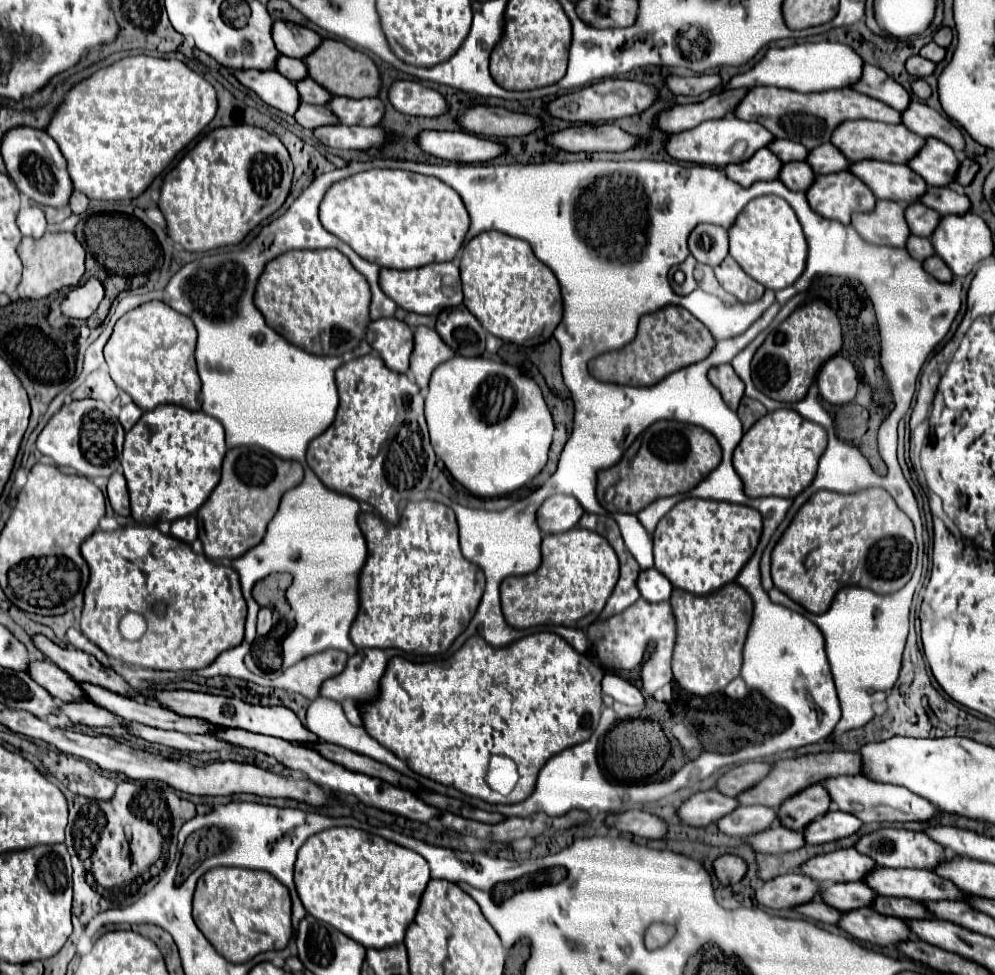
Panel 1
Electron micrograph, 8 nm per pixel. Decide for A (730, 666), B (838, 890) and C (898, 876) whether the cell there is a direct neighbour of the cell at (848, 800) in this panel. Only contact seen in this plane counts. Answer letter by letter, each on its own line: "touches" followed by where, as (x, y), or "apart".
A: apart
B: apart
C: apart

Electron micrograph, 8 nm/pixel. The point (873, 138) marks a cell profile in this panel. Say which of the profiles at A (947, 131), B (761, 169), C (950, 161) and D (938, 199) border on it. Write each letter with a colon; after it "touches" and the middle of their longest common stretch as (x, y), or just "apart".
A: touches (911, 131)
B: apart
C: touches (916, 152)
D: apart

